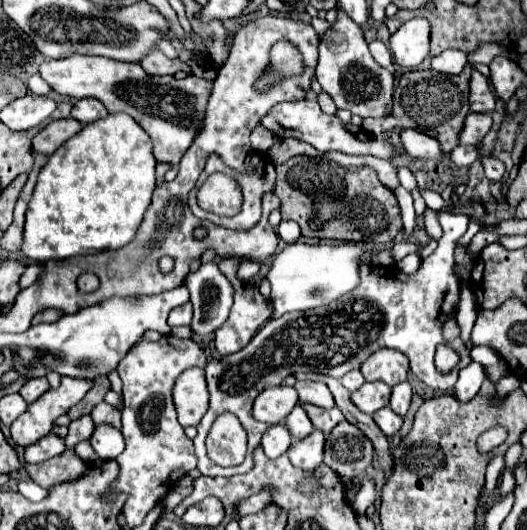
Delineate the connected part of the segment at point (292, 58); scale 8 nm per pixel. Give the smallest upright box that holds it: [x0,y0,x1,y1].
[255,42,303,90]

